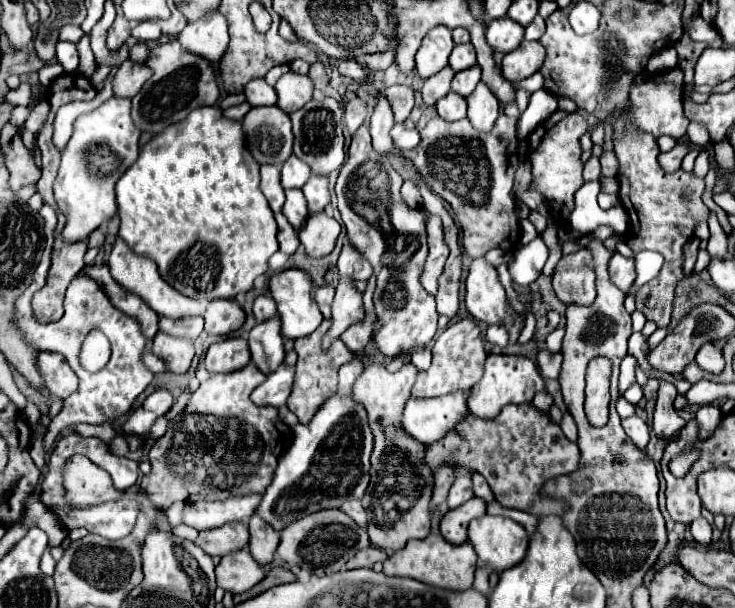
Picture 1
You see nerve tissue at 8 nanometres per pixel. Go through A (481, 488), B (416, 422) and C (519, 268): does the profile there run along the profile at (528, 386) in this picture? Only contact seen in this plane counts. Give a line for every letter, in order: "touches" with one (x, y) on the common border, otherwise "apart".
A: apart
B: touches (467, 402)
C: apart

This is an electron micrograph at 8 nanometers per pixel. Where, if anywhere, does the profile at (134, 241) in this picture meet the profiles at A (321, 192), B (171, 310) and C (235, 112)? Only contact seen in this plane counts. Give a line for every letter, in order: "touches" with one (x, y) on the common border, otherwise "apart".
A: apart
B: touches (154, 263)
C: touches (227, 117)

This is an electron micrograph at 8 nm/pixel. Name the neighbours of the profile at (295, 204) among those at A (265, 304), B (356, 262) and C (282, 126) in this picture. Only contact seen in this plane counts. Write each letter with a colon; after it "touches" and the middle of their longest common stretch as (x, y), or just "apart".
A: apart
B: apart
C: apart

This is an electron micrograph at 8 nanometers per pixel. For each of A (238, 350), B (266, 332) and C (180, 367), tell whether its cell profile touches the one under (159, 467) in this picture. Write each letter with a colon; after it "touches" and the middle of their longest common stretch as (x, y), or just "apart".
A: touches (231, 371)
B: touches (258, 368)
C: apart

